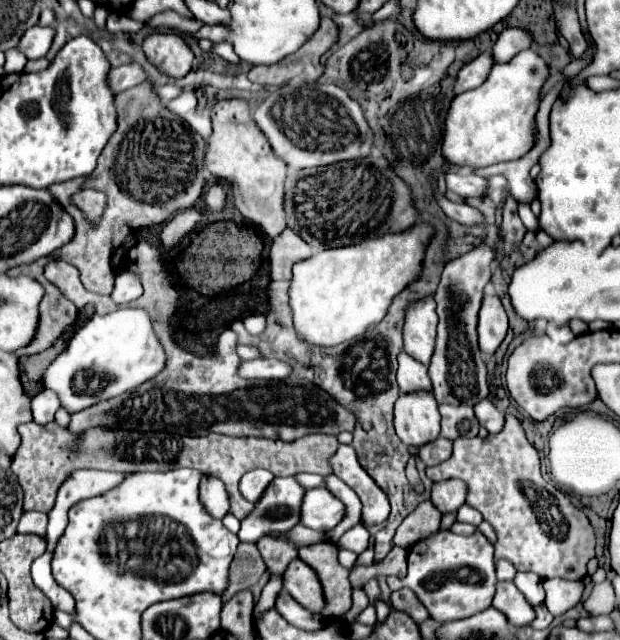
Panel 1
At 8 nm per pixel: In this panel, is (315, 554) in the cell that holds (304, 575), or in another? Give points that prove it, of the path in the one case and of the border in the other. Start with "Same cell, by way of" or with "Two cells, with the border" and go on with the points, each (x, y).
Two cells, with the border (298, 558), (310, 565), (320, 578), (326, 600), (323, 614)

